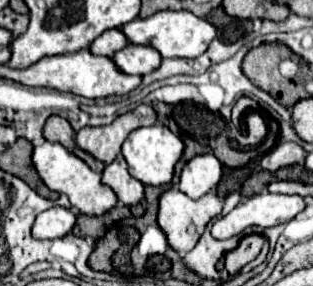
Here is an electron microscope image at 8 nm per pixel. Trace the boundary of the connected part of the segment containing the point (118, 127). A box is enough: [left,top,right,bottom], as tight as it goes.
[75,112,143,164]

